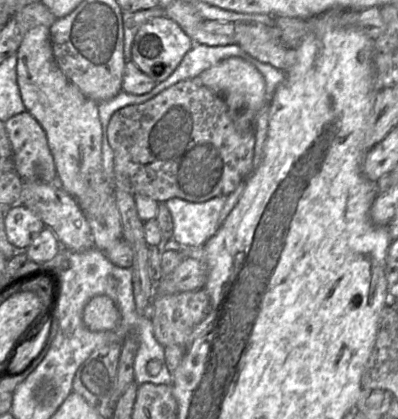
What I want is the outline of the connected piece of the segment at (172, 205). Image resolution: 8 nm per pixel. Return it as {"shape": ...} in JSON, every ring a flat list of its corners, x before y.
{"shape":[[226,197,202,203,172,198,165,202,173,218,172,239,183,248,200,249,218,230,218,219]]}

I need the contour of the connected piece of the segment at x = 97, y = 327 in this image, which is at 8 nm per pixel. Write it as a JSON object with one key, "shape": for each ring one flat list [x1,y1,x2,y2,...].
{"shape":[[106,295,90,299,83,312,83,322,94,332,113,331,119,325,120,312,114,301]]}

